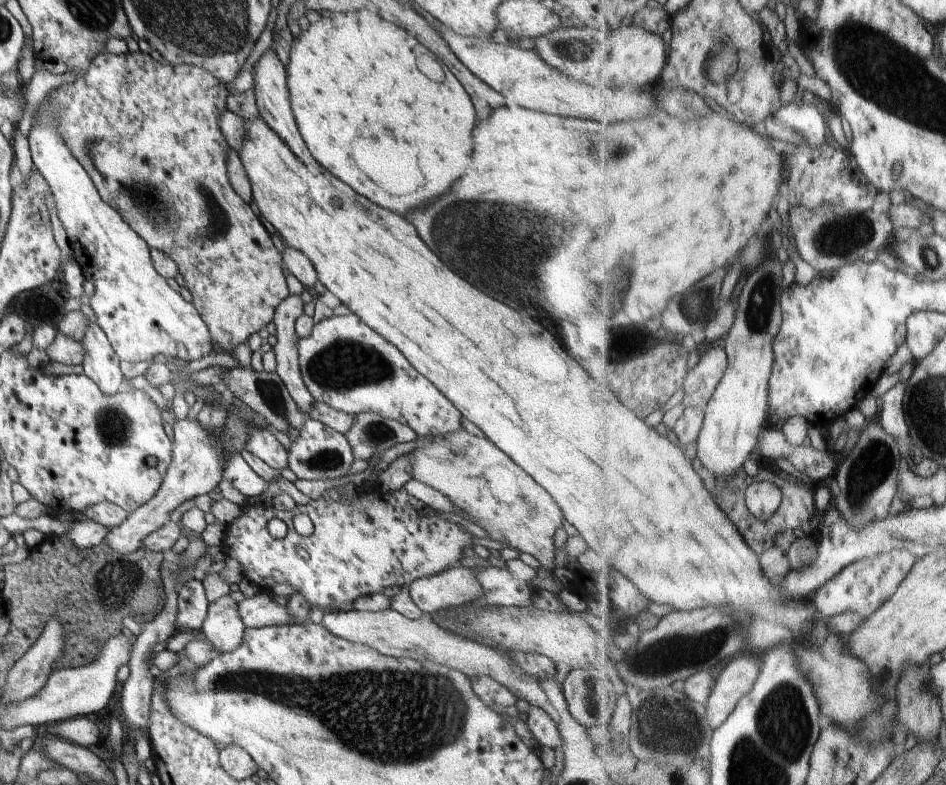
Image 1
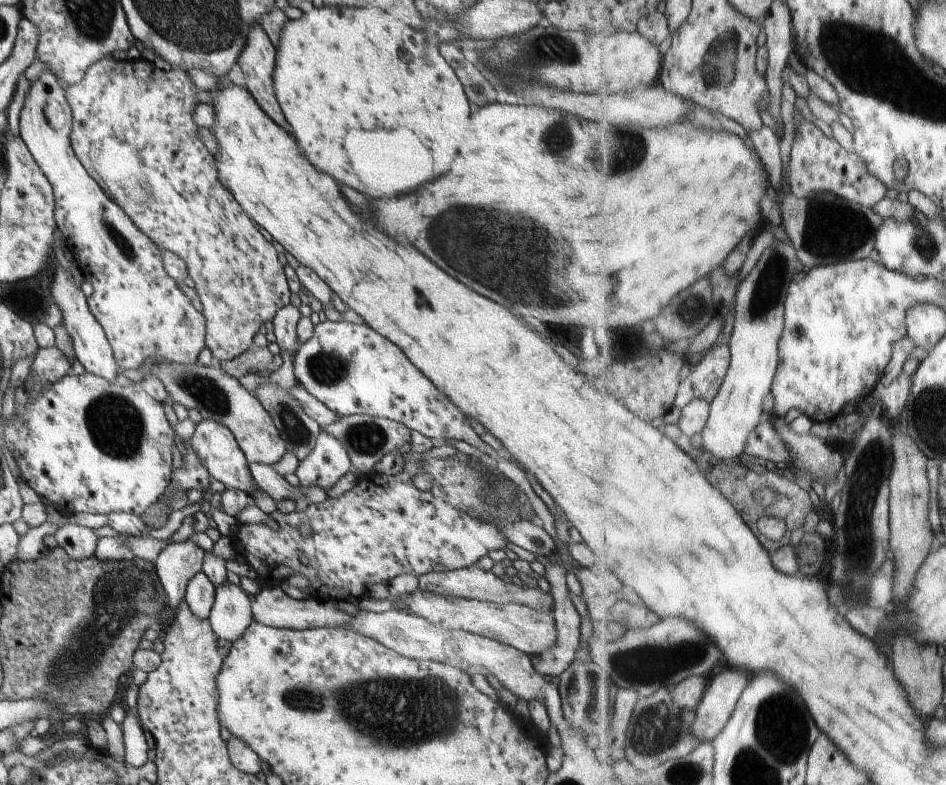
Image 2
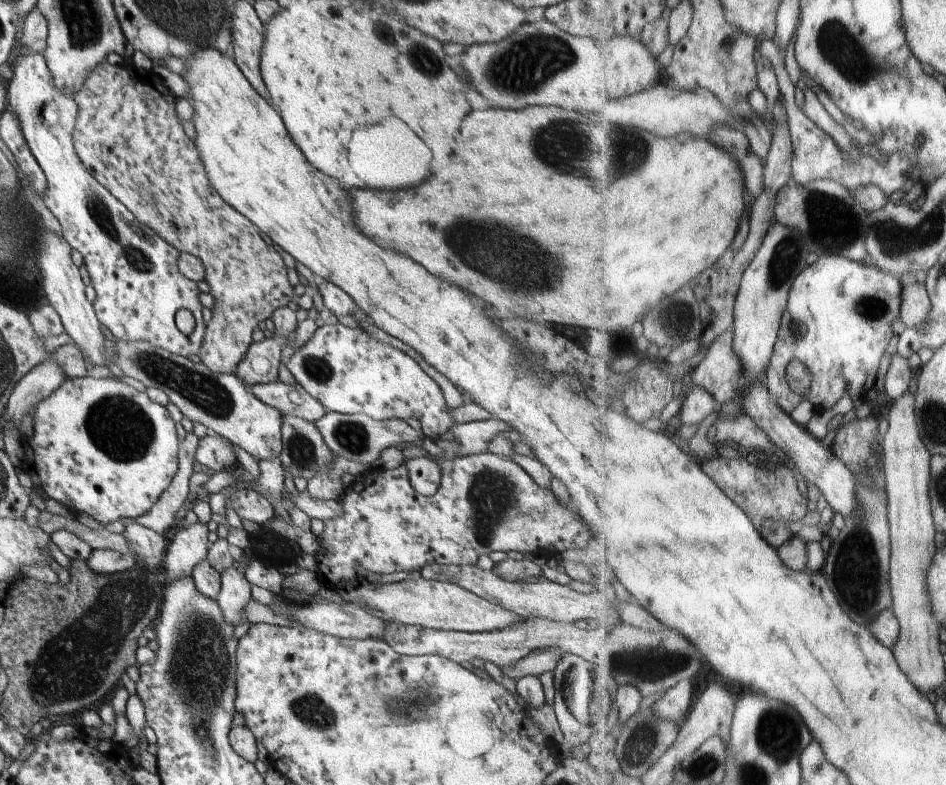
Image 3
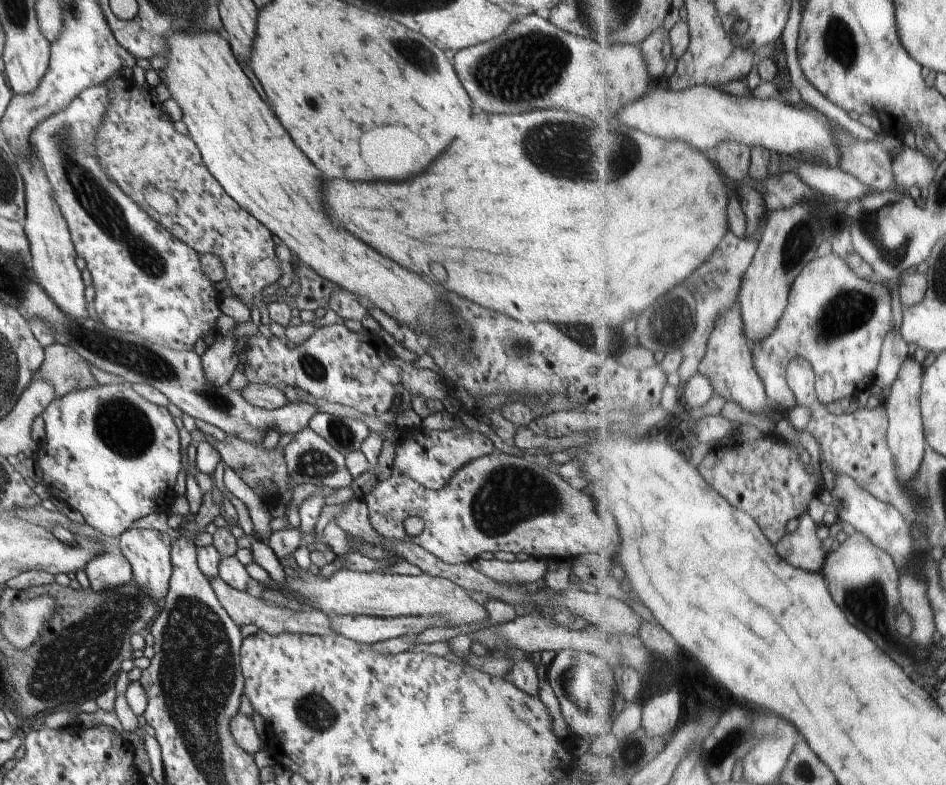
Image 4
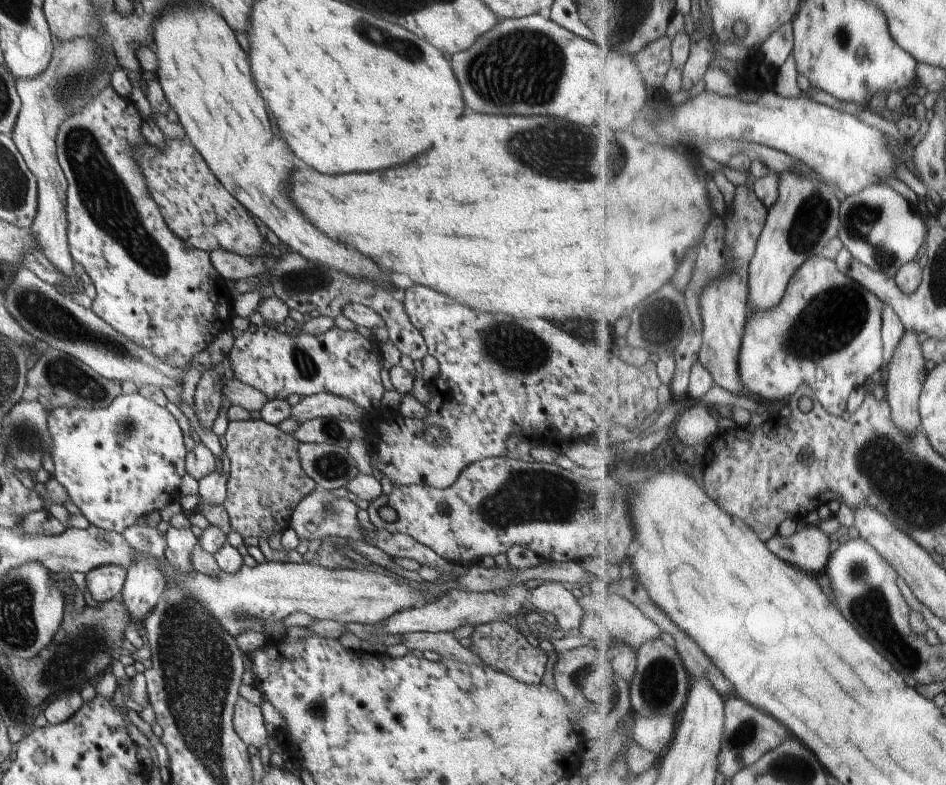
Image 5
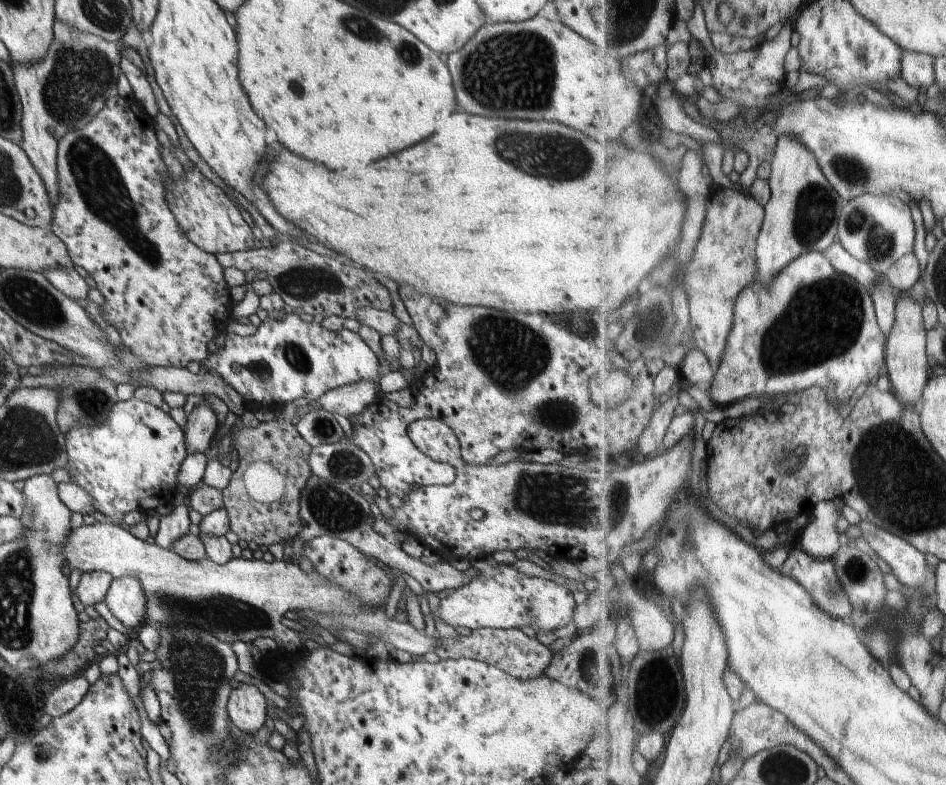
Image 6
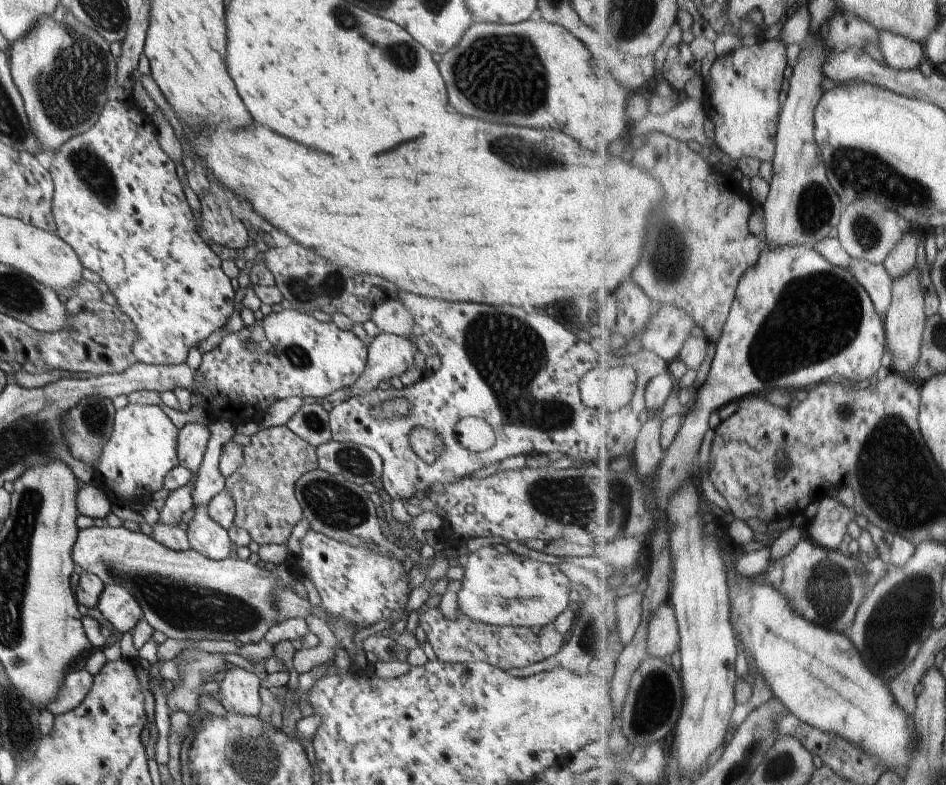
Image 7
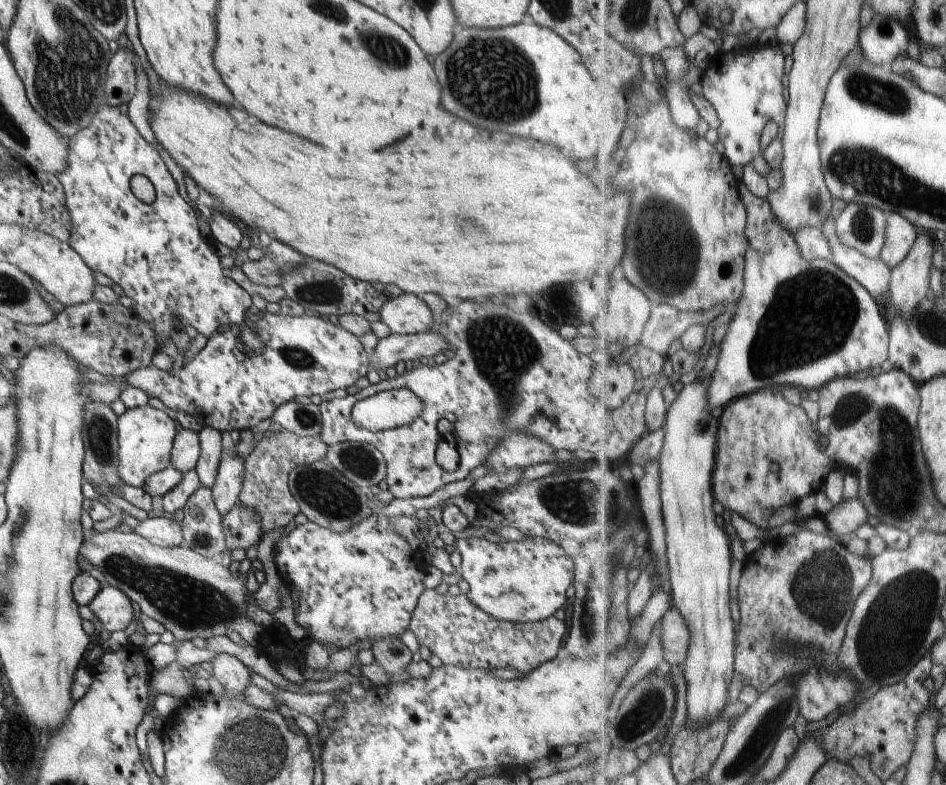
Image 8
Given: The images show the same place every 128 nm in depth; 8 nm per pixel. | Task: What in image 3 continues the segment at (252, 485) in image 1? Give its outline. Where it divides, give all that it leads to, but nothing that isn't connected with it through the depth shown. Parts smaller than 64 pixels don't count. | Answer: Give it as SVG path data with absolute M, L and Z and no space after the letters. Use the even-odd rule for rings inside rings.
M209 432L198 442L195 457L197 468L211 474L235 469L237 465L236 452L230 443L224 436Z

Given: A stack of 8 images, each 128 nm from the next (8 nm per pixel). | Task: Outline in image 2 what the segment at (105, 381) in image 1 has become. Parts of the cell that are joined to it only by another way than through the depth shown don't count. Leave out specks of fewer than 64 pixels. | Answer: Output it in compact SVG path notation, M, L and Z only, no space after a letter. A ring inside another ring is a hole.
M59 264L56 268L56 274L54 274L51 296L62 312L60 320L62 320L62 324L68 330L69 336L73 341L74 358L82 363L87 373L98 376L108 383L116 382L120 370L117 367L113 349L108 343L104 330L96 321L92 312L90 312L87 298L82 292L80 285L76 285L73 277L67 271L64 271Z

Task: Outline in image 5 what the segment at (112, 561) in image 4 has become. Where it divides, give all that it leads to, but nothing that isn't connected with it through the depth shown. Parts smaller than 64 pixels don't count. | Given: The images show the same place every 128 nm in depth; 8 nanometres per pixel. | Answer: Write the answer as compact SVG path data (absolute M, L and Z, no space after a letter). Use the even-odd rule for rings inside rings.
M103 565L86 574L87 588L95 601L104 603L122 593L126 576L127 570L119 565Z

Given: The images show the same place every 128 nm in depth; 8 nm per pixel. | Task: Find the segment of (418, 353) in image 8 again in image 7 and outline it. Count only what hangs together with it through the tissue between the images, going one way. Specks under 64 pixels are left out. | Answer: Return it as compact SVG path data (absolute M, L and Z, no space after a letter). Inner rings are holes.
M380 333L368 346L368 360L364 372L351 386L352 397L370 394L384 381L405 372L414 364L418 347L407 337Z

